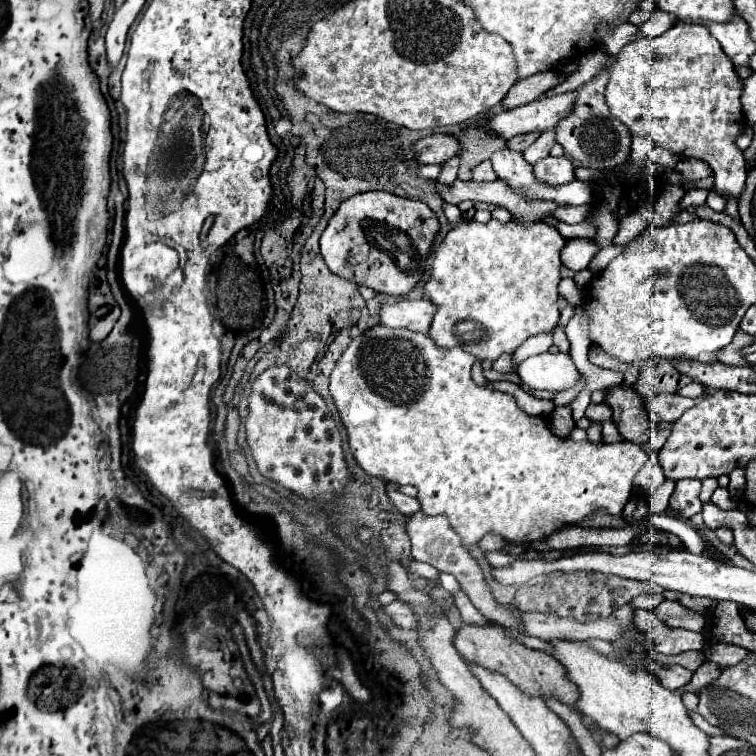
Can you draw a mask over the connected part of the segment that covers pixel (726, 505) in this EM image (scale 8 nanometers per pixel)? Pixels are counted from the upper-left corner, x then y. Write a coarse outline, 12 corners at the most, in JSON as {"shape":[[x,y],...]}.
{"shape":[[718,487],[710,499],[720,509],[736,509],[738,501]]}

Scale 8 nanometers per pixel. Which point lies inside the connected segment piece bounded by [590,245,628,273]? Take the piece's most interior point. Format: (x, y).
(606, 255)

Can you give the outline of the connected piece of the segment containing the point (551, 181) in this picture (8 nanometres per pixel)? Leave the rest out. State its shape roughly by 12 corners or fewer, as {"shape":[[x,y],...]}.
{"shape":[[544,157],[534,165],[534,177],[552,187],[576,179],[572,161]]}

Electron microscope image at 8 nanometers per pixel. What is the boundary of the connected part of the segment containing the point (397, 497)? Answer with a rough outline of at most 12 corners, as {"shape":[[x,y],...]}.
{"shape":[[388,489],[388,497],[406,517],[422,511],[414,497]]}

